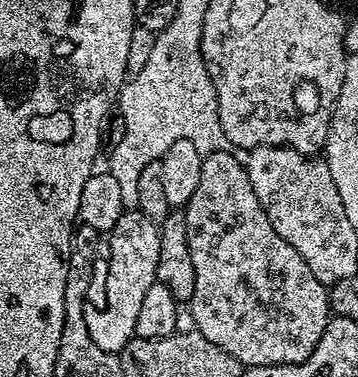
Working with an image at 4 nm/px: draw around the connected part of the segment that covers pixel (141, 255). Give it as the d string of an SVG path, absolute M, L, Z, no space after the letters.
M125 210L114 228L107 234L109 239L109 266L105 272L105 308L98 312L86 311L85 321L91 334L91 342L104 352L120 353L129 340L134 339L135 318L147 290L157 279L159 266L159 228L142 212Z

